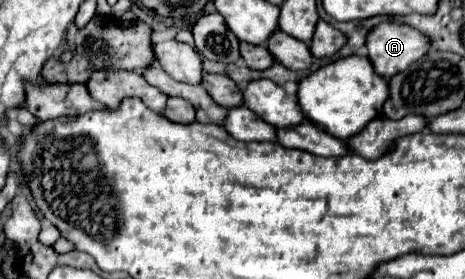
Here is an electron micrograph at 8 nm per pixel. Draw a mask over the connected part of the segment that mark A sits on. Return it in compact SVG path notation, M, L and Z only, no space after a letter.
M382 22L366 38L368 58L376 72L384 78L404 72L412 62L420 60L428 50L428 36L408 24Z

